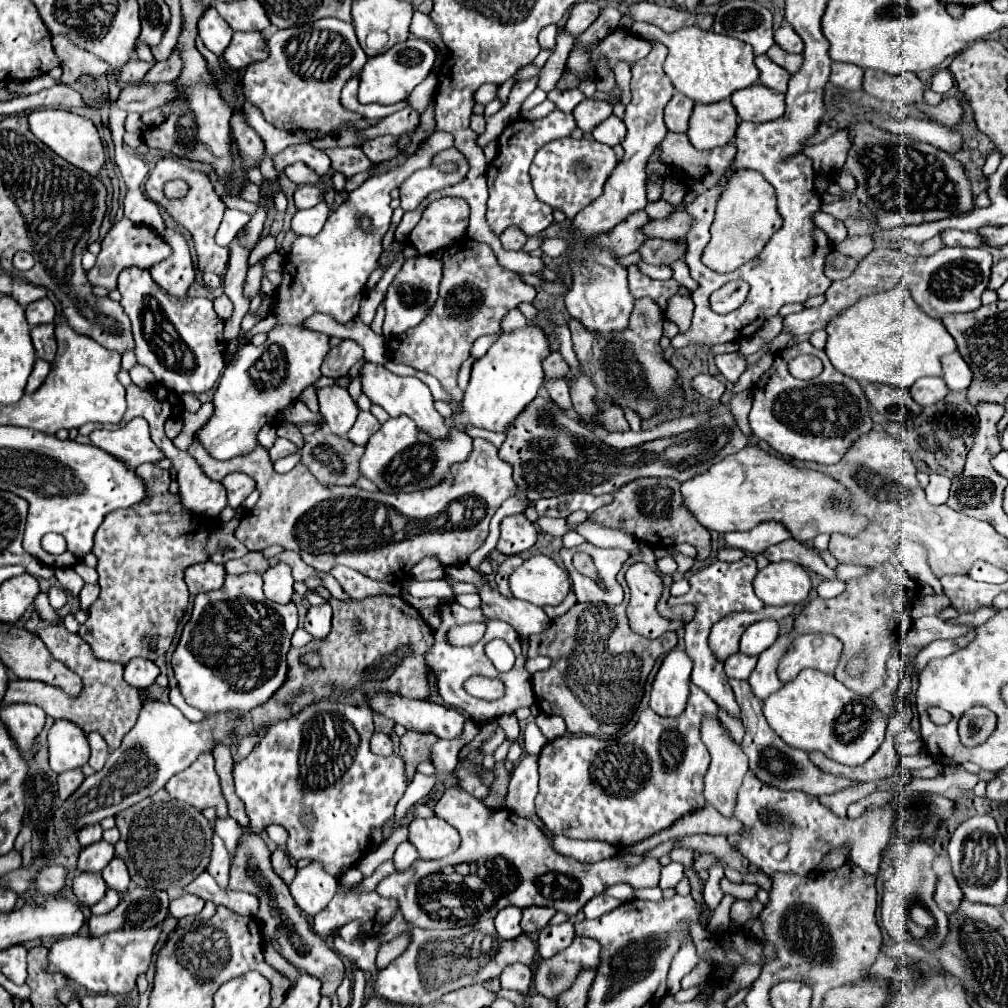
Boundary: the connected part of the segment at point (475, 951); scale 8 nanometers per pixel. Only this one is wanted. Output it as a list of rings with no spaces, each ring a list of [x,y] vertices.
[[[397,912],[393,920],[383,926],[379,938],[381,940],[395,938],[403,932],[411,932],[413,942],[385,970],[377,972],[377,980],[373,988],[375,994],[387,1004],[427,1006],[451,990],[501,976],[505,966],[513,962],[523,962],[531,966],[535,956],[535,944],[527,934],[521,934],[515,940],[501,940],[501,936],[495,934],[493,920],[483,920],[477,924],[467,924],[451,930],[425,930],[425,928],[411,926],[403,918],[403,914]]]

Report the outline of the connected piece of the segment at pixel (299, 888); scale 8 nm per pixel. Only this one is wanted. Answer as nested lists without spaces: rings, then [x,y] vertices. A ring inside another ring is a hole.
[[[311,862],[305,868],[297,870],[293,884],[289,886],[297,908],[307,916],[313,918],[317,912],[327,908],[329,900],[337,892],[337,878],[329,876],[321,864]]]

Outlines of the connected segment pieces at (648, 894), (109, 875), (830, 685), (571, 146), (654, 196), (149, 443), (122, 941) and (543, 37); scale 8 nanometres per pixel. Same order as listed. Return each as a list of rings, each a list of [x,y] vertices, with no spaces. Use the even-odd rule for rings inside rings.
[[[637,888],[635,890],[635,898],[645,898],[645,900],[661,900],[661,888]]]
[[[115,858],[109,862],[109,868],[103,870],[103,878],[107,882],[109,888],[113,888],[115,892],[123,894],[127,892],[129,884],[131,884],[131,876],[129,876],[129,870],[125,866],[125,862],[121,862],[121,858]]]
[[[801,670],[795,680],[783,684],[763,702],[763,714],[789,746],[805,752],[819,750],[847,766],[859,766],[869,760],[881,746],[887,728],[887,718],[871,698],[845,688],[831,674],[819,670]]]
[[[571,136],[557,138],[535,154],[535,160],[531,164],[531,180],[535,194],[541,202],[549,204],[553,210],[561,210],[569,220],[589,206],[597,196],[601,196],[605,180],[617,166],[617,158],[611,146],[601,144],[593,138],[581,138],[575,140]]]
[[[651,176],[651,182],[647,184],[647,200],[659,200],[661,198],[661,178]]]
[[[133,418],[117,430],[93,430],[89,438],[91,444],[117,458],[123,458],[129,468],[137,468],[143,462],[157,462],[163,458],[161,450],[149,436],[149,424],[145,418]]]
[[[149,928],[149,930],[115,930],[103,936],[71,936],[71,938],[63,938],[57,940],[51,948],[49,948],[49,970],[57,970],[61,974],[65,974],[69,980],[85,986],[89,992],[95,994],[129,994],[135,988],[135,978],[139,972],[145,972],[149,968],[151,962],[151,952],[157,944],[159,938],[159,928]]]
[[[549,24],[539,32],[539,46],[545,50],[555,50],[555,36],[557,36],[557,26]]]

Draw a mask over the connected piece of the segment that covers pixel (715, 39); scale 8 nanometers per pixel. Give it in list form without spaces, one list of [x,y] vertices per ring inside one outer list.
[[[634,22],[631,32],[647,40],[656,40],[669,48],[667,60],[663,64],[665,74],[673,82],[675,90],[689,96],[695,102],[719,102],[729,98],[735,90],[753,86],[759,80],[759,70],[753,64],[753,48],[737,38],[705,32],[697,26],[681,28],[677,32],[663,32],[660,28],[645,22]]]

